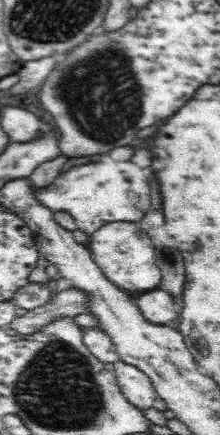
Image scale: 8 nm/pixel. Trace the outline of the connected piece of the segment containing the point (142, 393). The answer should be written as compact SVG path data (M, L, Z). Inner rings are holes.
M119 360L114 363L113 371L117 386L133 405L141 410L152 407L158 396L144 372Z

